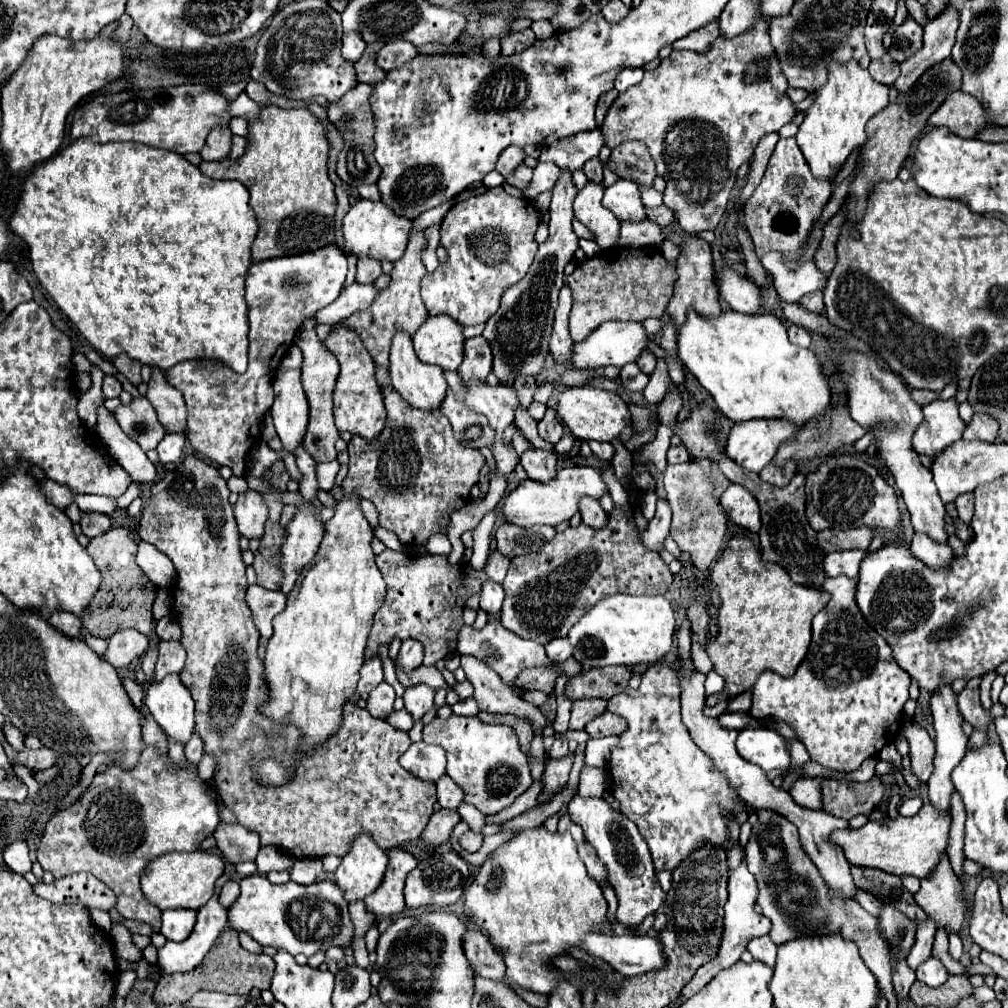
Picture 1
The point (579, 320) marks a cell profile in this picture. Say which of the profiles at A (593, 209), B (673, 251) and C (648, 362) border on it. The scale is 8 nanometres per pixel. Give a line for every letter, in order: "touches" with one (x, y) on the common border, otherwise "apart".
A: touches (610, 248)
B: touches (664, 256)
C: apart

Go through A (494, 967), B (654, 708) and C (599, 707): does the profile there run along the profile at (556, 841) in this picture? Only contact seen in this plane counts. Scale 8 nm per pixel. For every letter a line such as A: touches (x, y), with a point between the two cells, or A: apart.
A: touches (494, 949)
B: apart
C: apart

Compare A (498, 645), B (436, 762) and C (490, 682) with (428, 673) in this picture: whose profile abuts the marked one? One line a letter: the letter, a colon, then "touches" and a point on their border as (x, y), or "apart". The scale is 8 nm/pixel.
A: apart
B: apart
C: apart

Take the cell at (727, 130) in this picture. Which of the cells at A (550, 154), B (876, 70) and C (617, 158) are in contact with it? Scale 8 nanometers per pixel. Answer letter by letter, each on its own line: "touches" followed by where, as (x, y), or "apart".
A: touches (601, 135)
B: apart
C: touches (645, 148)

